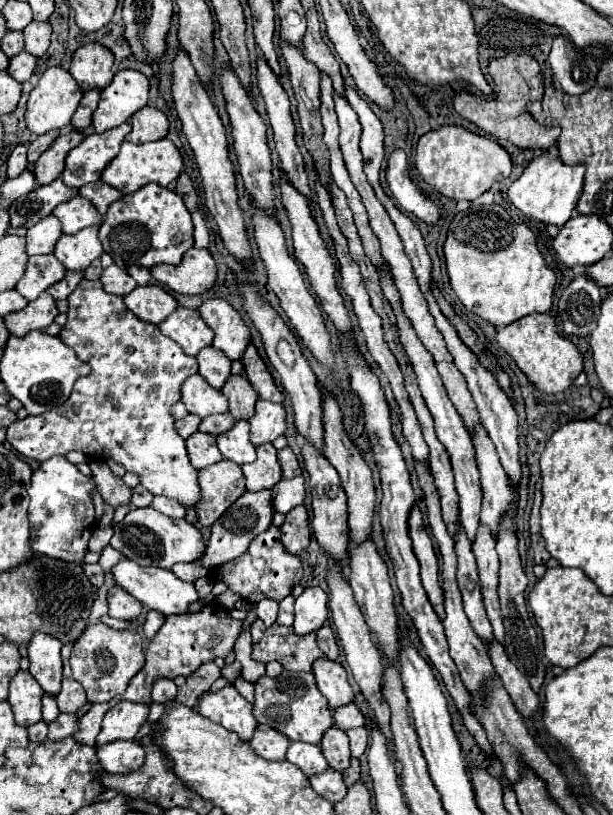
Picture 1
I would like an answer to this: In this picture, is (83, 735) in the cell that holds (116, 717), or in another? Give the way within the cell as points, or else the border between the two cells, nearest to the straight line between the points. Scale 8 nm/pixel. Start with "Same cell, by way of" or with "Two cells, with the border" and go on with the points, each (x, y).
Two cells, with the border (97, 746), (97, 738), (99, 732), (101, 731), (101, 724), (104, 715), (108, 712), (108, 709), (111, 709), (117, 702)

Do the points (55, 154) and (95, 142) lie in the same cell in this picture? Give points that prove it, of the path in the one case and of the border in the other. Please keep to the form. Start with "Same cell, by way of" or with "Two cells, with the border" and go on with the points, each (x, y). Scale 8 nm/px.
Two cells, with the border (61, 177), (62, 171), (65, 167), (65, 160), (68, 156), (68, 153), (72, 149), (74, 149), (76, 145), (79, 145), (84, 140), (86, 133)

